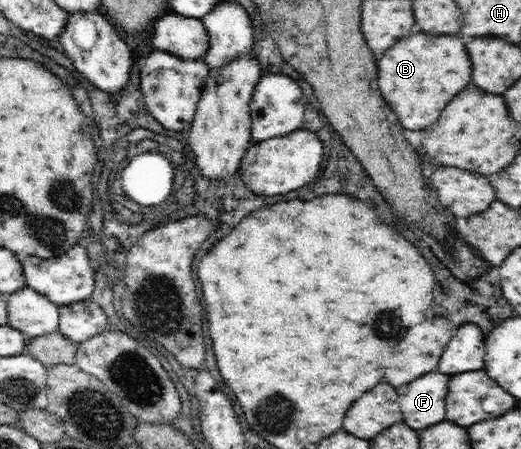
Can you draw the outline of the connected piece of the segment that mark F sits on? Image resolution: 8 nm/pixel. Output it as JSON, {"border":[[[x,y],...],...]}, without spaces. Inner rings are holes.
{"border":[[[432,371],[398,389],[400,391],[398,401],[404,413],[404,421],[412,429],[426,429],[434,423],[444,421],[448,381],[450,381],[448,375]]]}

